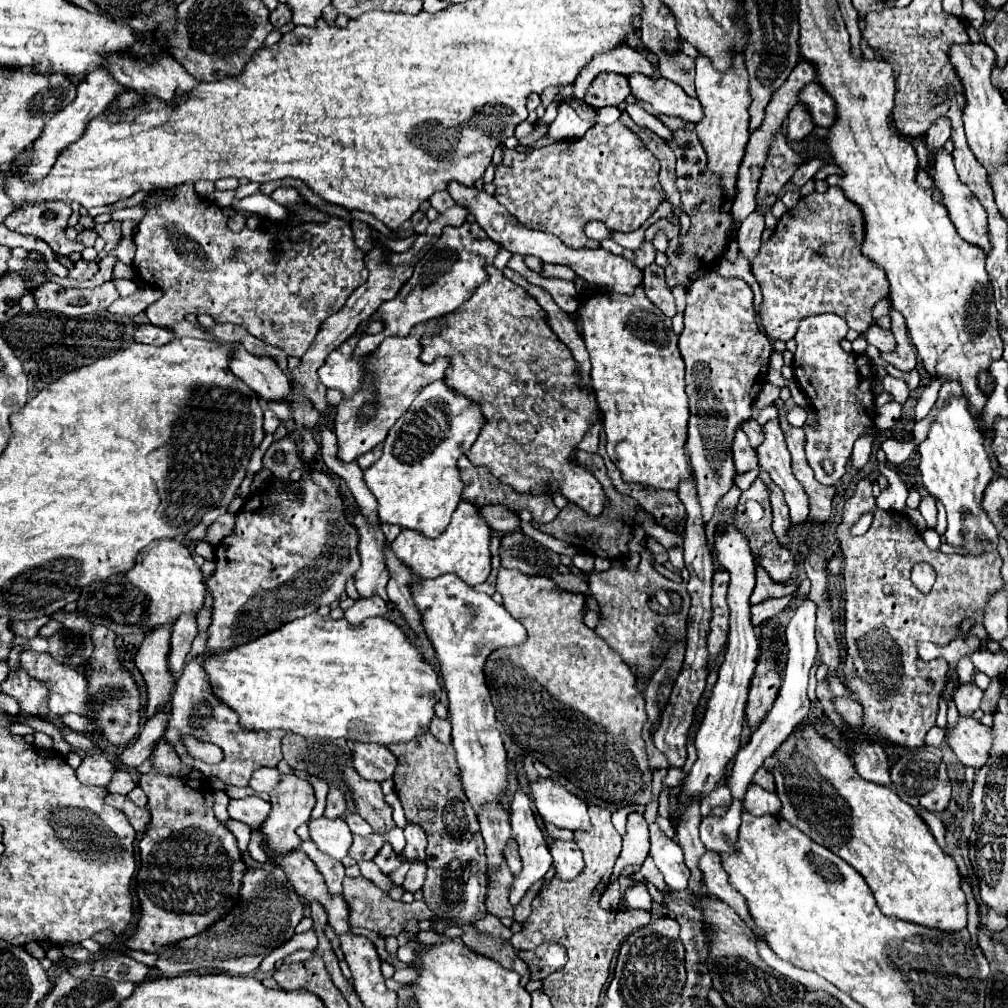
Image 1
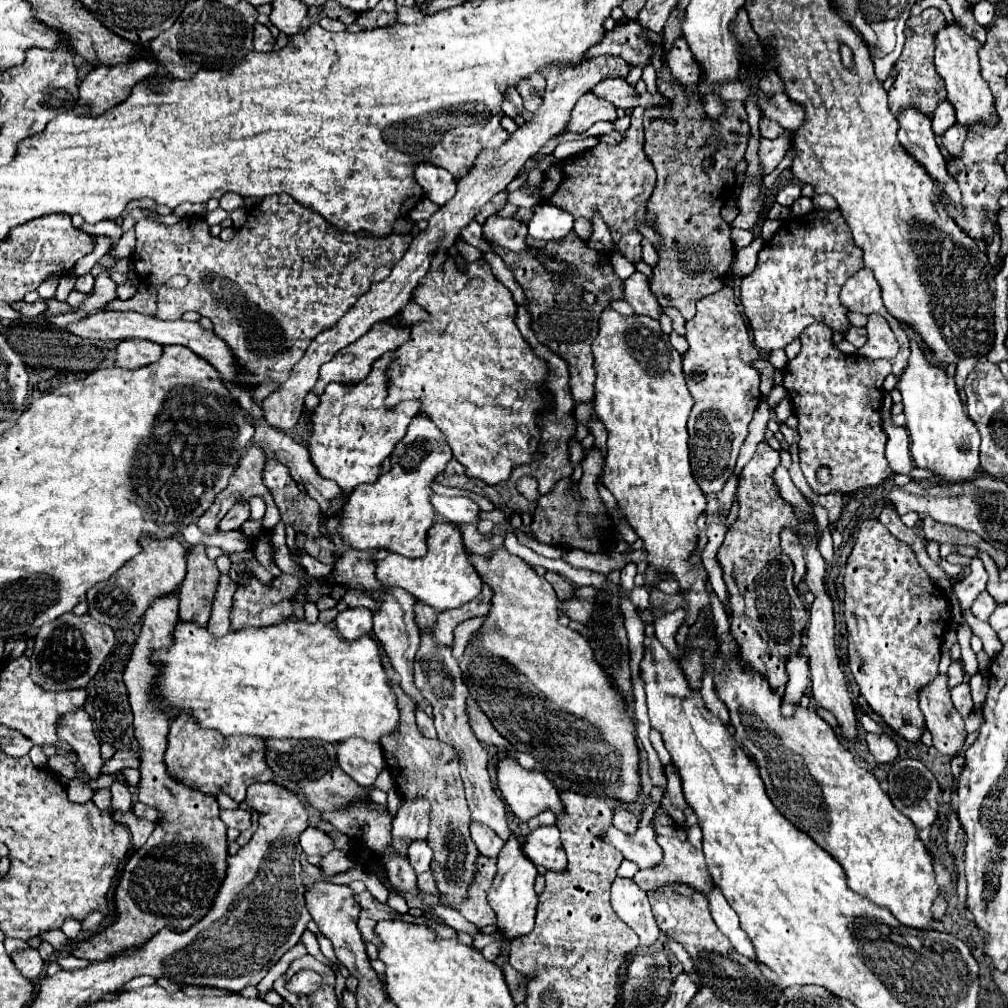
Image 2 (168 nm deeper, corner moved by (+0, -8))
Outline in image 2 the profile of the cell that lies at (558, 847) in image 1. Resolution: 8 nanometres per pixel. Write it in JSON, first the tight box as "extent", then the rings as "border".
{"extent":[524,826,568,872],"border":[[[542,826],[526,836],[524,854],[536,864],[552,872],[564,872],[568,866],[566,852],[560,842],[560,830],[556,826]]]}

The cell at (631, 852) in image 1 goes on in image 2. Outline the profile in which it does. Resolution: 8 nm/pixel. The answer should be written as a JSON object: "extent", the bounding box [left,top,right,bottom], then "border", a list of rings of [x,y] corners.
{"extent":[614,806,638,834],"border":[[[616,806],[614,808],[614,826],[626,834],[634,834],[636,826],[638,826],[638,818],[632,812],[628,812],[626,808]]]}

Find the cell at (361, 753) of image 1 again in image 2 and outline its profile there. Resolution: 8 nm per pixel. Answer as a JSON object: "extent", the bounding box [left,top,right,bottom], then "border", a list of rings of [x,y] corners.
{"extent":[338,738,386,788],"border":[[[350,738],[344,744],[338,744],[338,764],[360,786],[368,788],[386,768],[382,746],[376,742],[364,742],[360,738]]]}

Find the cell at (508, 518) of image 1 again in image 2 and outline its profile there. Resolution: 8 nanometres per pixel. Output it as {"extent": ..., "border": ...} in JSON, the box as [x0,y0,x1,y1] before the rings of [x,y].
{"extent":[432,494,480,524],"border":[[[434,494],[432,496],[432,504],[436,506],[436,514],[438,518],[442,520],[448,520],[448,522],[472,522],[472,524],[478,524],[480,522],[480,506],[470,500],[470,498],[446,498],[446,496],[438,496]]]}

